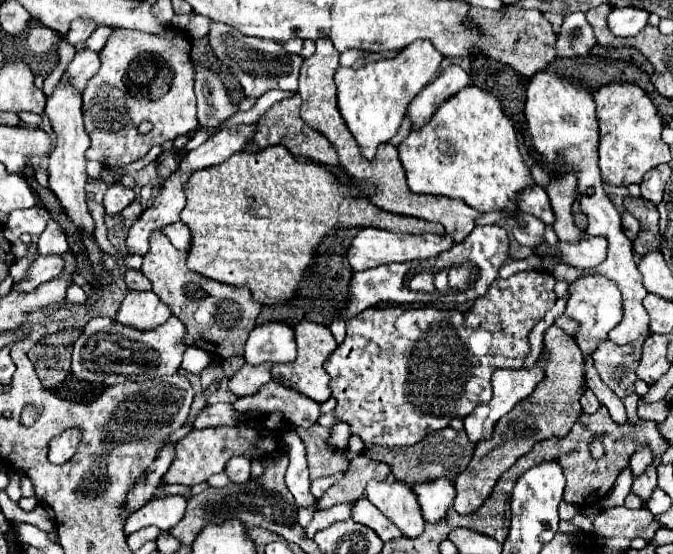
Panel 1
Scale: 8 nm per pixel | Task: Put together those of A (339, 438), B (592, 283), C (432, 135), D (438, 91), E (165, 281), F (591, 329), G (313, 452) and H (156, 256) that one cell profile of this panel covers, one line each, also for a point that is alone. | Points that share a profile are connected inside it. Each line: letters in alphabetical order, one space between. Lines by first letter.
A
B F
C
D
E H
G

